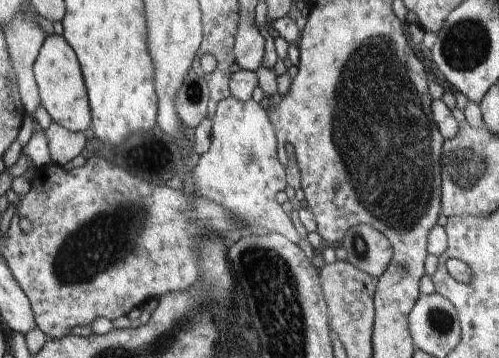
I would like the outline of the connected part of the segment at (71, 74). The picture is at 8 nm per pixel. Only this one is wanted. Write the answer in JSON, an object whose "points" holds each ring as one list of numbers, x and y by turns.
{"points":[[58,34,47,35,33,65,41,104,53,121,70,131,89,133,92,118,79,61,68,42]]}

